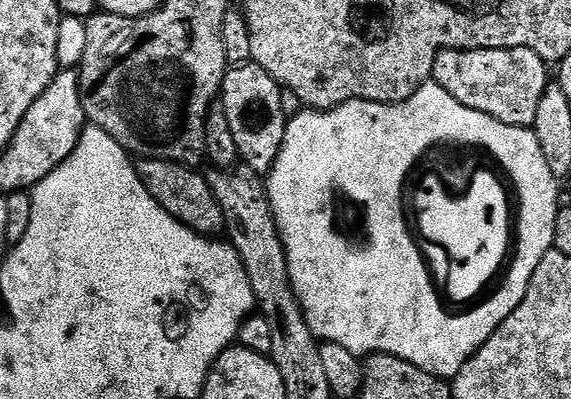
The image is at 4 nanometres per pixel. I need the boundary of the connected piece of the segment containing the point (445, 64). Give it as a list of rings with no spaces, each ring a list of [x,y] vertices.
[[[443,49],[434,59],[432,81],[442,87],[442,91],[450,91],[462,107],[470,107],[474,111],[482,111],[482,115],[490,115],[502,123],[530,127],[534,123],[534,115],[538,115],[538,105],[542,103],[542,95],[550,83],[549,66],[529,49]]]

